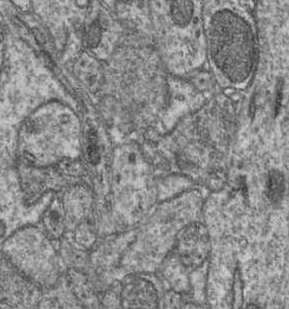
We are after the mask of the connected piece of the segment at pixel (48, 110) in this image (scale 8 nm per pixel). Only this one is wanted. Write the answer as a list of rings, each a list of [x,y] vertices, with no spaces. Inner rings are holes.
[[[50,101],[39,106],[22,123],[18,133],[18,157],[36,167],[55,166],[63,159],[80,160],[82,126],[80,118],[67,105]]]

